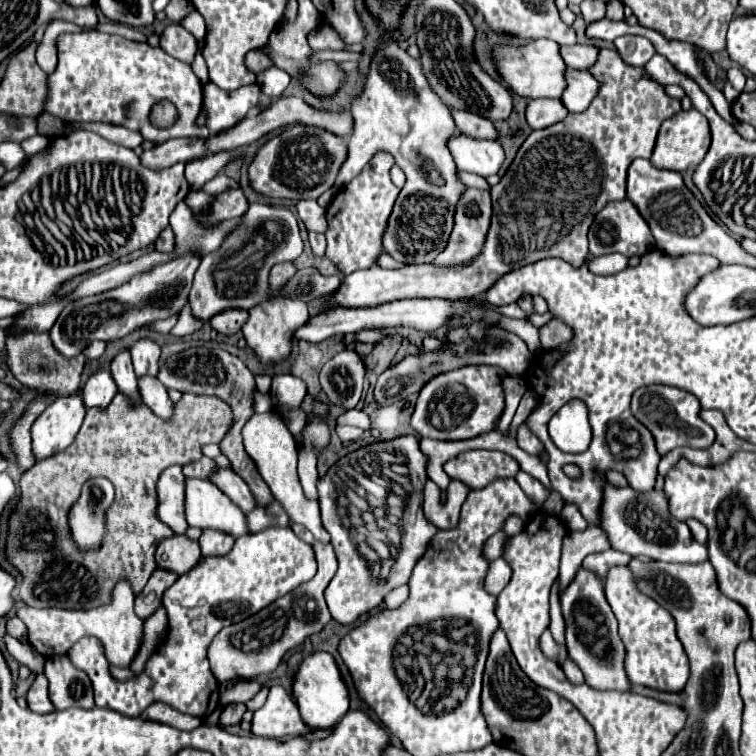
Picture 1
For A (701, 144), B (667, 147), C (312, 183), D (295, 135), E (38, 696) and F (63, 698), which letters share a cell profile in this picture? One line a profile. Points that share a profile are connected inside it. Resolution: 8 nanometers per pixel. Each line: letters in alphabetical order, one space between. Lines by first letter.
A B
C D
E
F

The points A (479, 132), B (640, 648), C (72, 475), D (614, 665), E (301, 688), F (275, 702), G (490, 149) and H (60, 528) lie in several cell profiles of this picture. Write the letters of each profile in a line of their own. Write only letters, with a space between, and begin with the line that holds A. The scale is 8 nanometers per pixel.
A
B
C H
D
E
F
G

